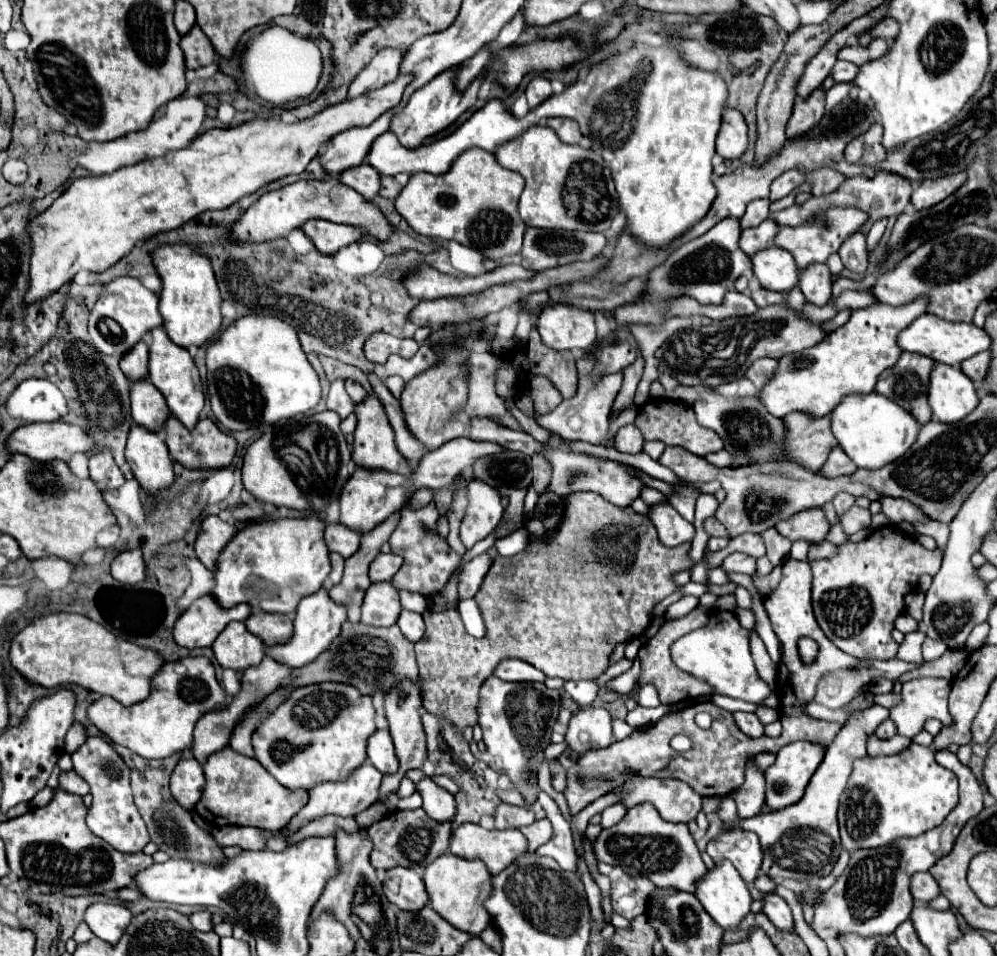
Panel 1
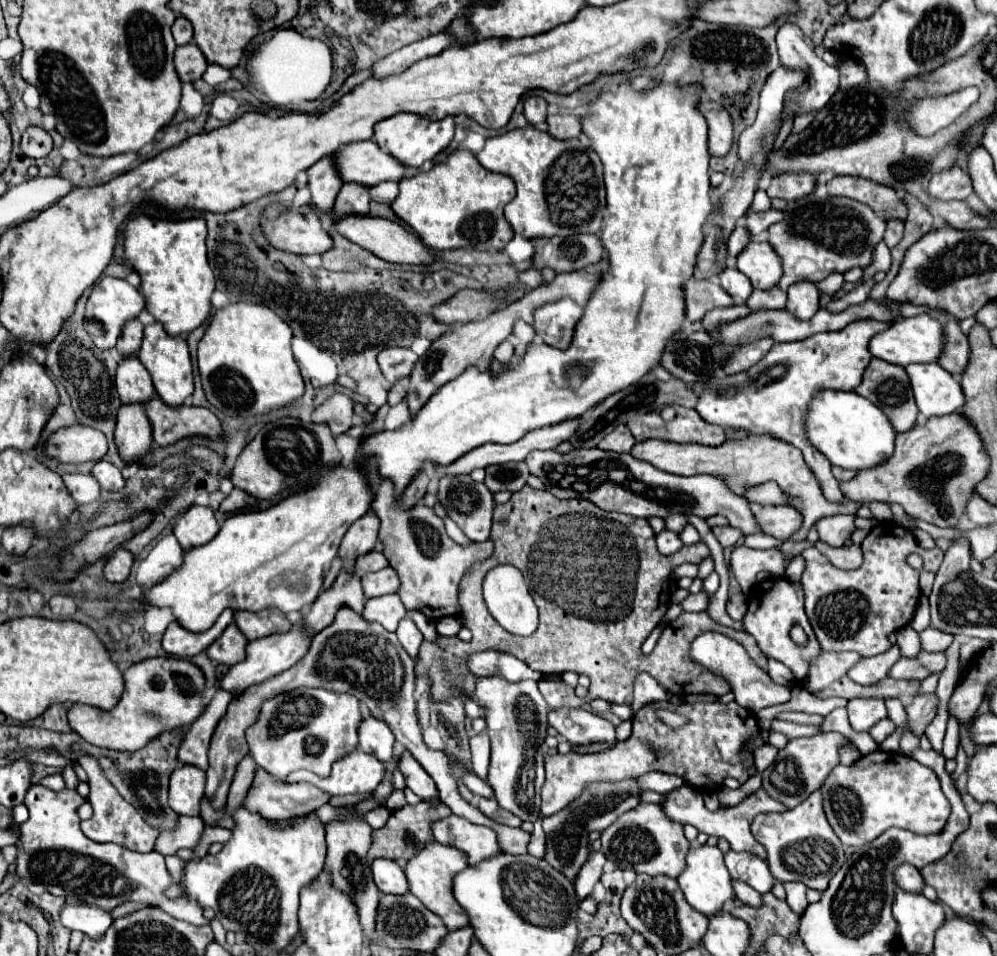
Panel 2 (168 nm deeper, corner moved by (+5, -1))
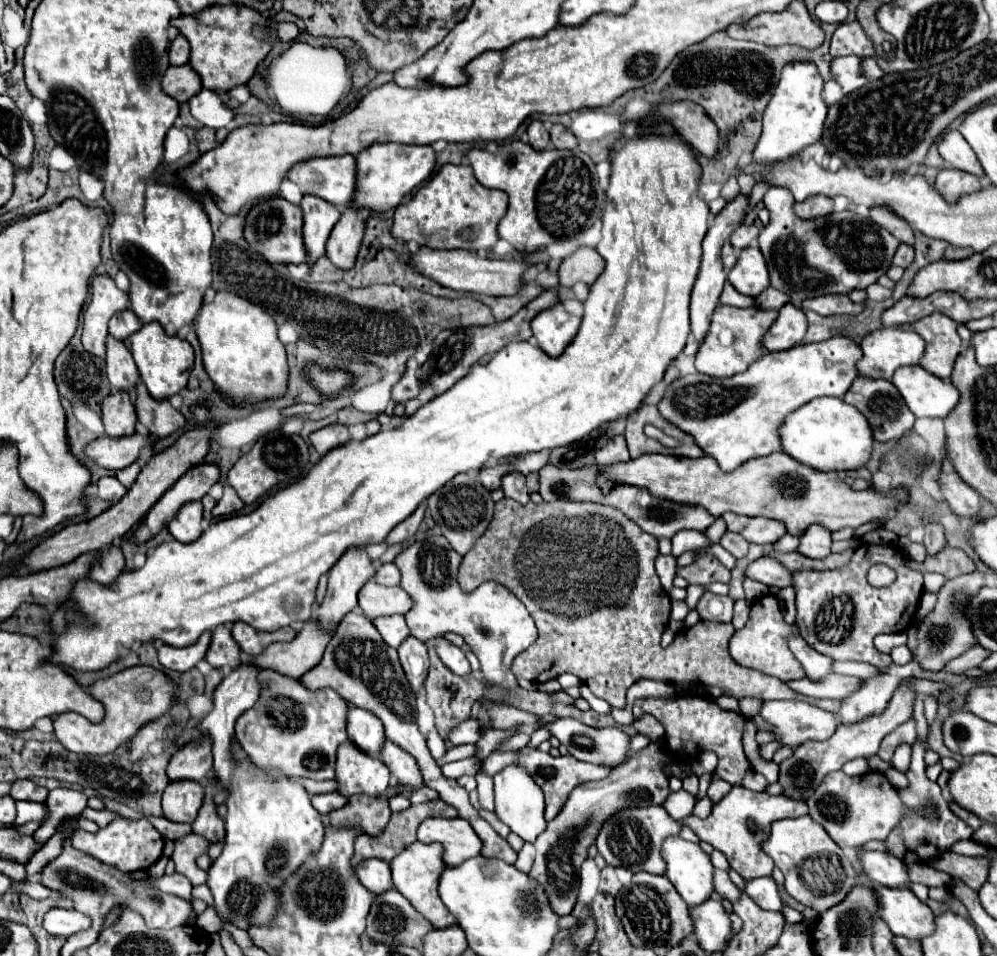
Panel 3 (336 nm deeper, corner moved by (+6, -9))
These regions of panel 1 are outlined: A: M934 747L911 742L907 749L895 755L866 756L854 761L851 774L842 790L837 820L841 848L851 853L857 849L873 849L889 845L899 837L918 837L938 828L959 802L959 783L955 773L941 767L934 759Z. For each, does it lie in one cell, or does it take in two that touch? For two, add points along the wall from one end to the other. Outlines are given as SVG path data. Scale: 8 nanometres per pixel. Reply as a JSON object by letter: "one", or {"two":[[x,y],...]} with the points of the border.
{"A":"one"}

